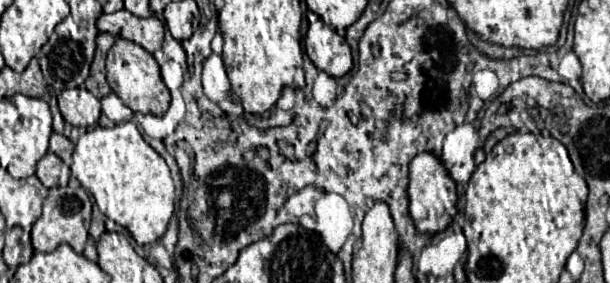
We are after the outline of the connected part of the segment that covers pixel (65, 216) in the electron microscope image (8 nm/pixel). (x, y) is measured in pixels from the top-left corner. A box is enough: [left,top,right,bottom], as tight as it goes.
[32,187,92,253]

